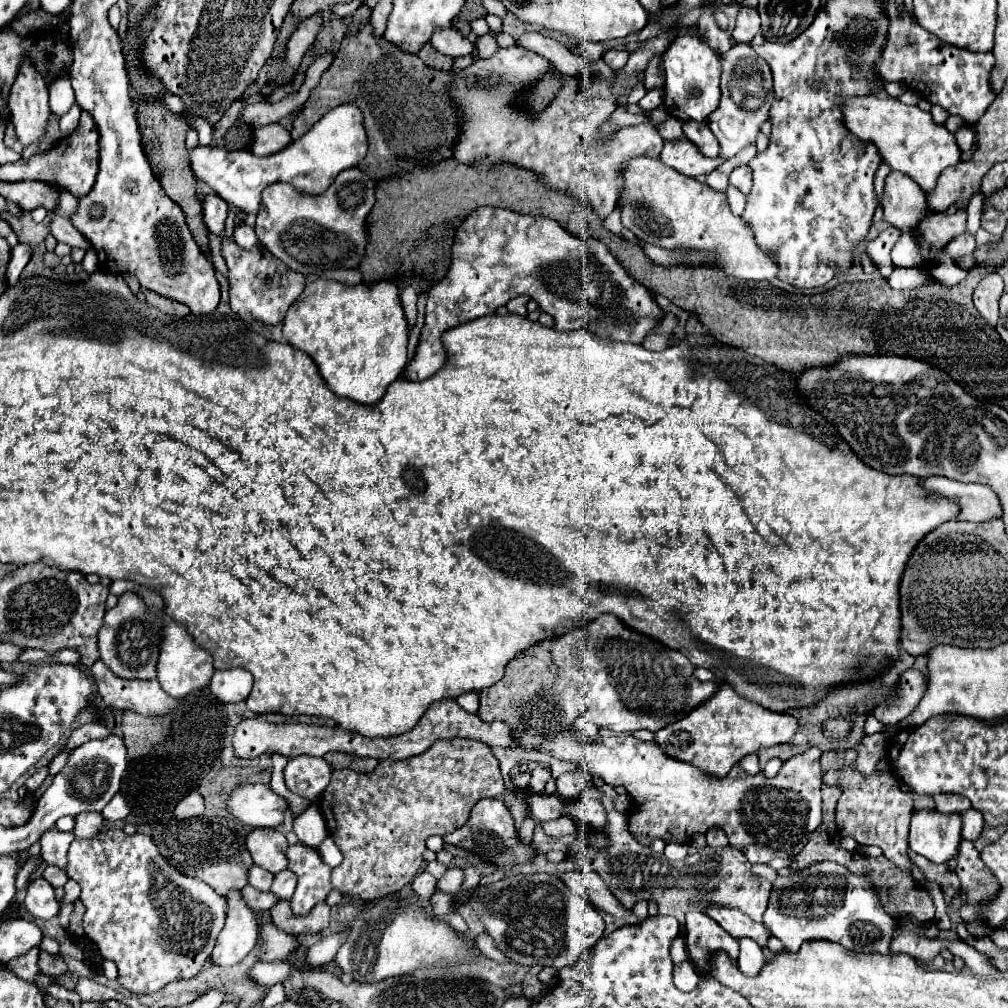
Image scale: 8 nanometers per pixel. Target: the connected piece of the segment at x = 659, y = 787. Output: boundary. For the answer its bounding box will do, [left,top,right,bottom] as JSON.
[539,731,821,865]

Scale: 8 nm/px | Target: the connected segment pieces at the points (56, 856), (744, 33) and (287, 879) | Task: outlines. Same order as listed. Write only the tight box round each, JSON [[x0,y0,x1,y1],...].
[[41,829,73,871],[731,7,761,43],[271,871,297,899]]

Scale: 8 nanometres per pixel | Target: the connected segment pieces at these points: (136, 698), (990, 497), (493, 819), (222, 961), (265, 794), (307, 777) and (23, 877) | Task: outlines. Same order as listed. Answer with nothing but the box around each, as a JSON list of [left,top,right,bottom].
[[91,659,179,715],[921,477,1001,521],[443,799,533,867],[211,889,259,965],[227,785,289,827],[283,755,333,803],[16,858,42,889]]

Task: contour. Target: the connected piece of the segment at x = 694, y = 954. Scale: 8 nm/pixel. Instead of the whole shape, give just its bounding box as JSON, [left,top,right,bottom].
[685,913,739,971]

